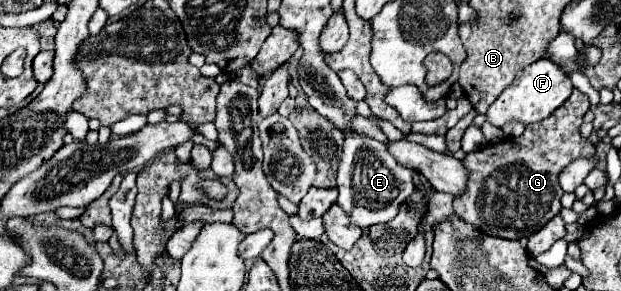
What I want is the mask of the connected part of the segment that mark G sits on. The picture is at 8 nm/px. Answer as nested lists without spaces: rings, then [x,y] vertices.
[[[573,89],[571,97],[557,111],[539,123],[527,125],[521,137],[507,137],[501,143],[467,153],[463,159],[467,185],[453,201],[455,215],[491,237],[521,239],[537,233],[561,211],[559,201],[563,189],[559,185],[559,173],[577,157],[595,153],[595,147],[579,133],[589,105],[589,97]]]

